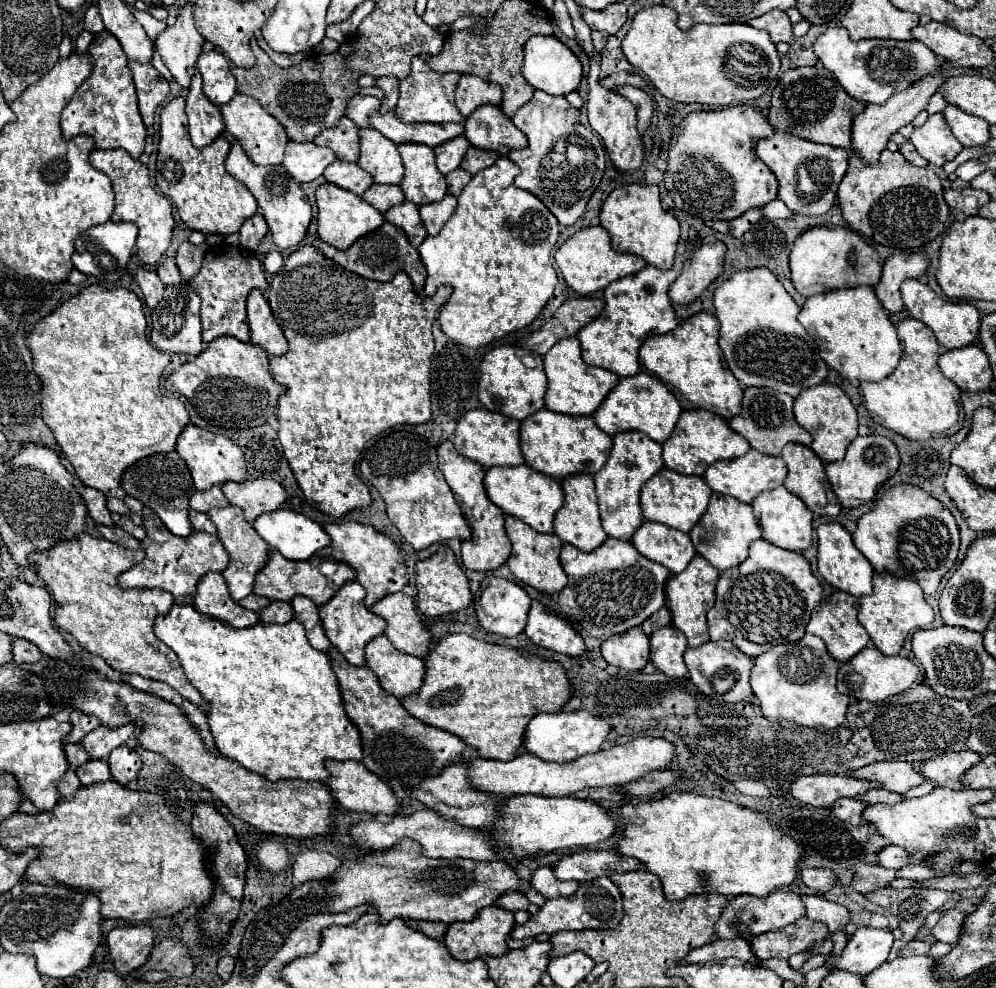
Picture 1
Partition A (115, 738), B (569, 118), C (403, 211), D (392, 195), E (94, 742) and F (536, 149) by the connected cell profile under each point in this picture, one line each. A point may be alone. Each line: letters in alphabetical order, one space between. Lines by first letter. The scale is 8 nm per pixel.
A E
B F
C
D

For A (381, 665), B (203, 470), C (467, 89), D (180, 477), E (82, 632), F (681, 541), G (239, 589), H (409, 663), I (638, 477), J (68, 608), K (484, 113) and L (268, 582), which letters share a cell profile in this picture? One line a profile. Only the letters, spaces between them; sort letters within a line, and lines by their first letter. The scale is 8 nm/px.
A H
B
C
D
E J
F
G
I
K
L

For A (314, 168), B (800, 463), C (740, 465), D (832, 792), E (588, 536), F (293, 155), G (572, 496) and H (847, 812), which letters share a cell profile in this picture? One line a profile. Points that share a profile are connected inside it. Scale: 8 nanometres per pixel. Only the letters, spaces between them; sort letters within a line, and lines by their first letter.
A F
B
C
D
E G
H

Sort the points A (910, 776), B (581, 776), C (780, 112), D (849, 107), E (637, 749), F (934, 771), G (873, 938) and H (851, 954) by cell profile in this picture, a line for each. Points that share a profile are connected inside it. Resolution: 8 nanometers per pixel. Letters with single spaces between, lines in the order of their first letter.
A
B E
C D
F
G H

